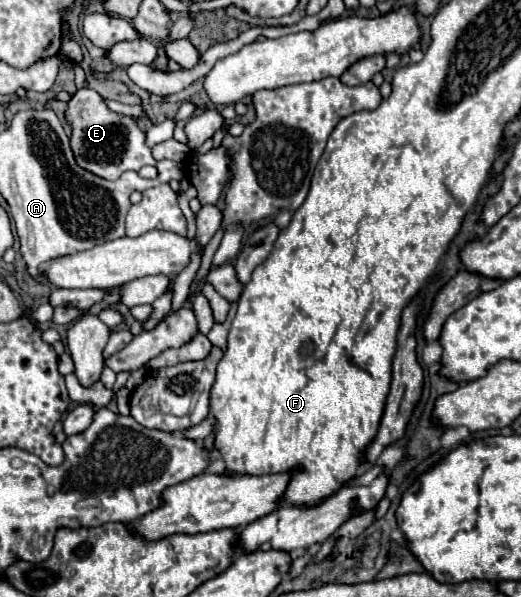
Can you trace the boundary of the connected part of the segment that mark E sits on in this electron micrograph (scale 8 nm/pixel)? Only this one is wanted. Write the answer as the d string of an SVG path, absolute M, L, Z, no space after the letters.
M78 67L74 69L76 73L76 85L78 91L68 103L66 109L66 119L70 121L72 127L72 137L70 145L76 155L76 161L80 167L92 171L98 177L104 179L118 179L124 171L138 171L144 165L156 165L156 159L150 153L150 147L144 143L140 127L132 123L132 117L118 115L106 107L102 97L94 89L84 89L84 71Z

